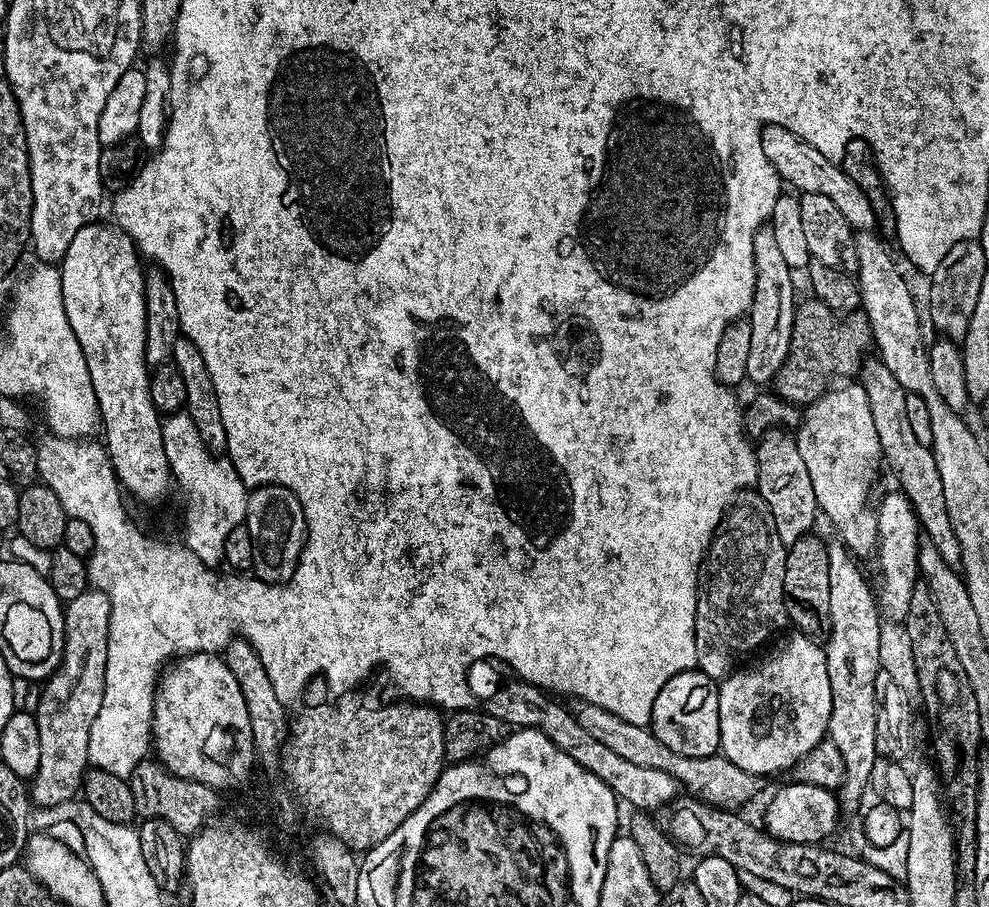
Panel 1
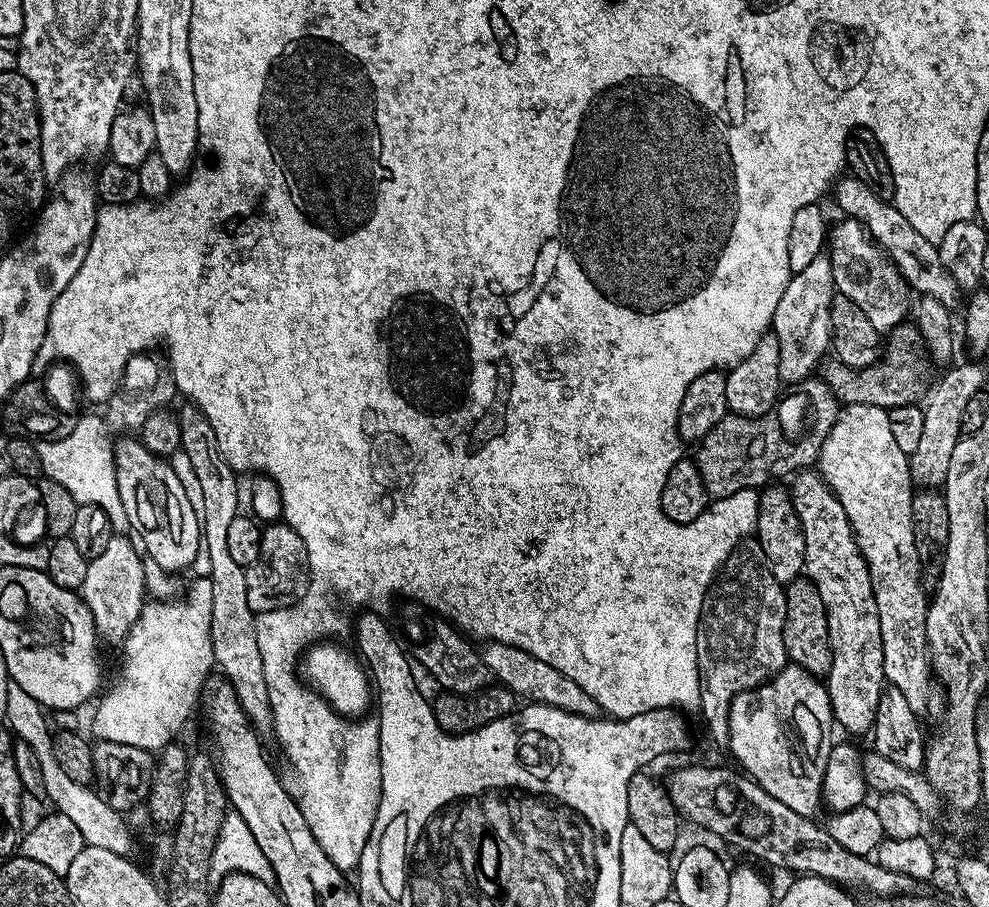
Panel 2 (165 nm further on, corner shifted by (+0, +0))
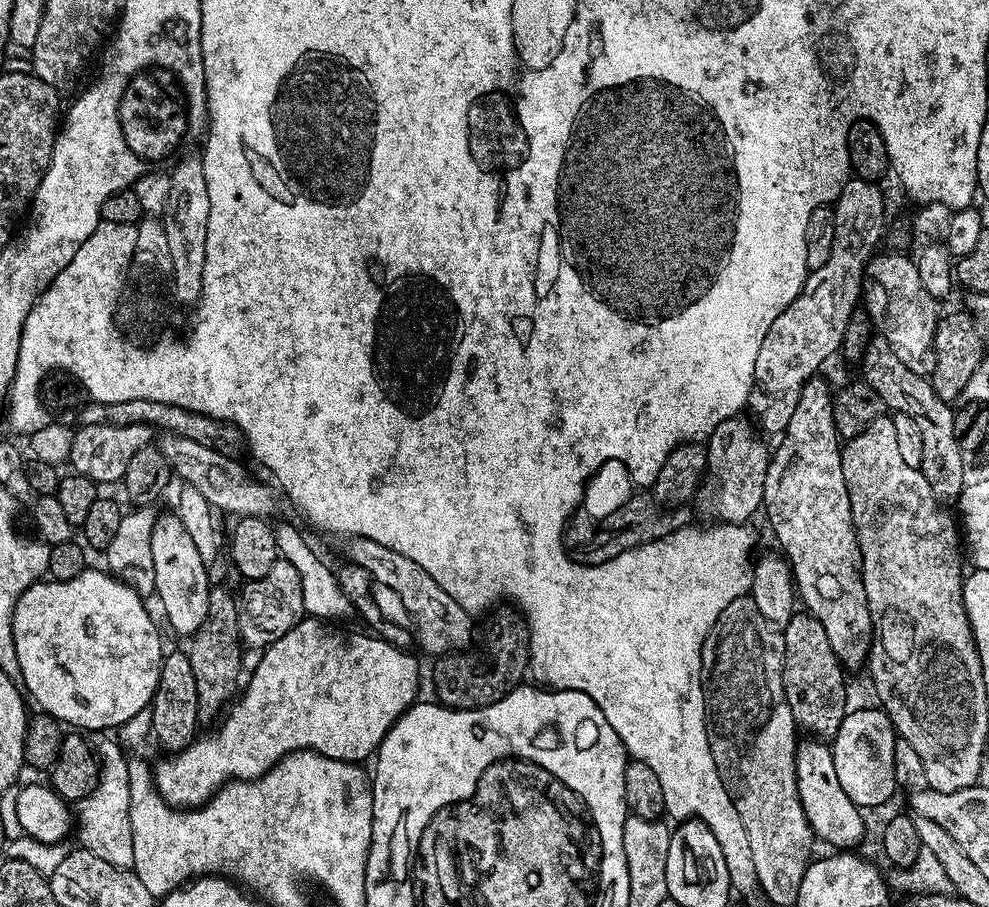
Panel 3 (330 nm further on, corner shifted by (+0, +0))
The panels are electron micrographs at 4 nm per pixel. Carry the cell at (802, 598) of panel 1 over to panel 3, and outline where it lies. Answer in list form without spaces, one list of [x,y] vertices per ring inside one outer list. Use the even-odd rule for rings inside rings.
[[[793,614],[782,628],[784,634],[784,697],[794,714],[797,725],[803,731],[804,728],[808,731],[805,733],[816,738],[821,736],[825,742],[828,742],[838,734],[838,728],[846,713],[846,706],[844,706],[844,675],[846,672],[830,646],[830,638],[826,638],[826,630],[822,630],[822,622],[818,622],[811,614],[800,615]]]

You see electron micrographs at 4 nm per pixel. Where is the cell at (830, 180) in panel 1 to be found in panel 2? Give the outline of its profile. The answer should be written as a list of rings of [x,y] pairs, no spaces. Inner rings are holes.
[[[846,176],[835,183],[834,192],[835,188],[836,202],[843,211],[841,213],[849,219],[862,222],[875,243],[898,266],[899,272],[911,291],[919,295],[936,298],[950,310],[956,309],[955,307],[959,302],[961,305],[962,289],[959,288],[957,283],[954,282],[953,276],[946,270],[935,241],[923,238],[922,234],[919,234],[918,230],[910,225],[910,222],[903,217],[893,203],[881,199],[864,180]]]

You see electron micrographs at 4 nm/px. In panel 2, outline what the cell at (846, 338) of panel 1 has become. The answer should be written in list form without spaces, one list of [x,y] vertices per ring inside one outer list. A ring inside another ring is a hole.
[[[905,322],[887,333],[882,358],[875,364],[865,368],[851,368],[841,360],[828,358],[822,364],[822,379],[845,405],[866,404],[889,409],[903,404],[915,404],[929,395],[934,380],[931,363],[930,353],[915,323]]]

